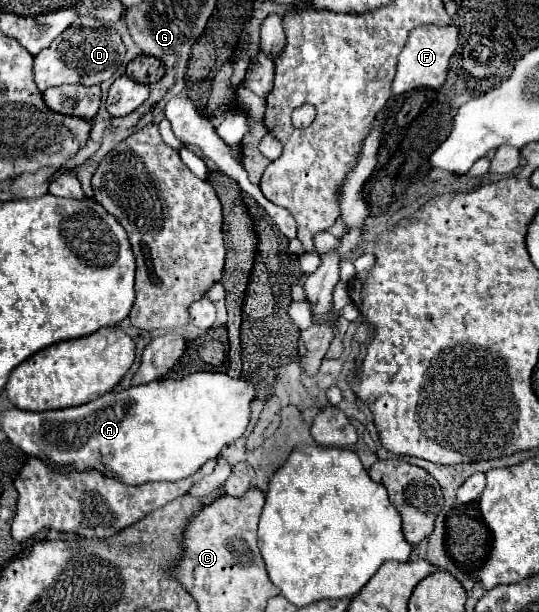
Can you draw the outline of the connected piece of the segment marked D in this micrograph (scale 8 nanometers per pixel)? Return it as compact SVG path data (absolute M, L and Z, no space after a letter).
M81 16L77 24L69 26L61 36L57 36L51 42L47 50L35 56L33 76L41 92L61 84L83 84L83 86L101 84L115 74L115 70L123 64L123 58L125 58L125 46L119 34L91 16Z

